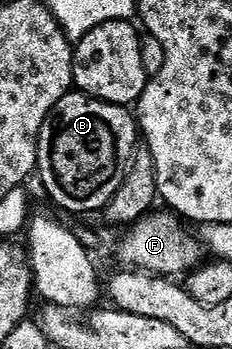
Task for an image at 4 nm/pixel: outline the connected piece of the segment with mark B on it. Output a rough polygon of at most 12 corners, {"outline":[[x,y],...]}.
{"outline":[[71,90],[38,135],[56,207],[101,213],[140,129],[129,107]]}

